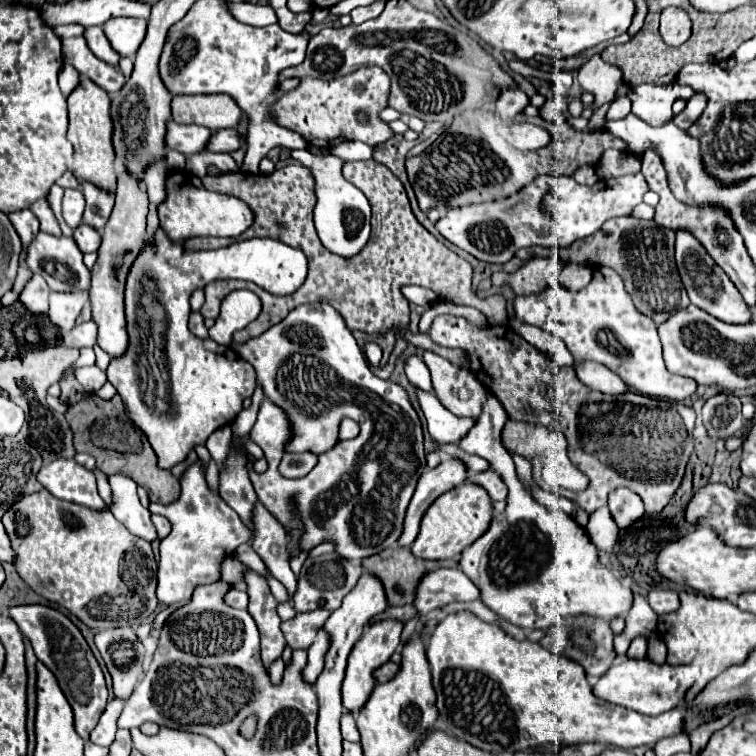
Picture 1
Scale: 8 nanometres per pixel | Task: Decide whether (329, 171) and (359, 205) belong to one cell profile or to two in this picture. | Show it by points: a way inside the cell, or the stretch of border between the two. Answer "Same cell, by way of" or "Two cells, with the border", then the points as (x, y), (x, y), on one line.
Same cell, by way of (339, 196)

